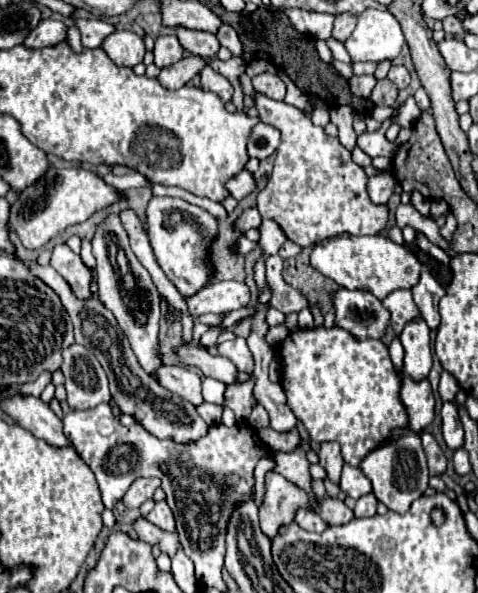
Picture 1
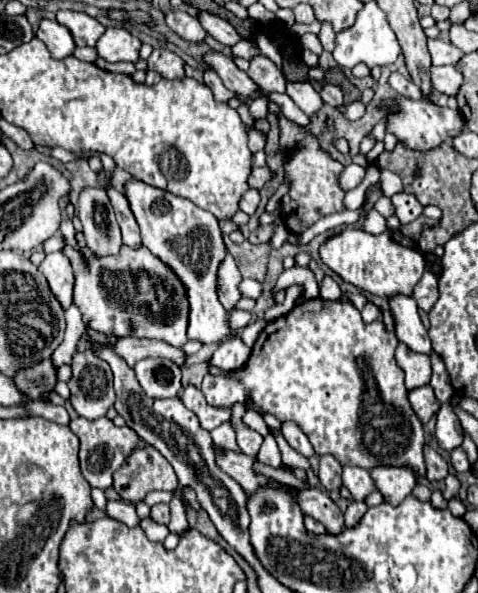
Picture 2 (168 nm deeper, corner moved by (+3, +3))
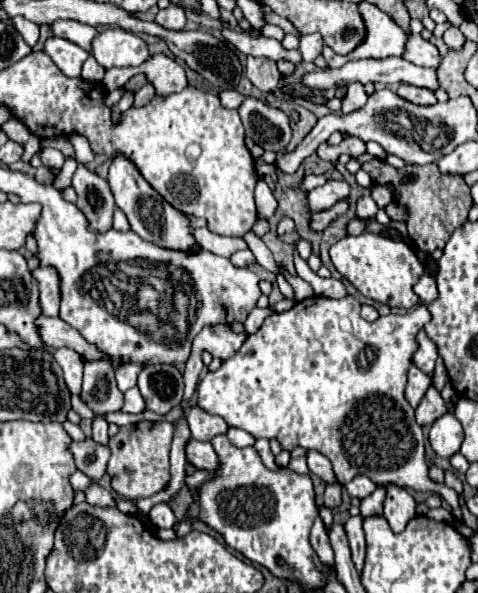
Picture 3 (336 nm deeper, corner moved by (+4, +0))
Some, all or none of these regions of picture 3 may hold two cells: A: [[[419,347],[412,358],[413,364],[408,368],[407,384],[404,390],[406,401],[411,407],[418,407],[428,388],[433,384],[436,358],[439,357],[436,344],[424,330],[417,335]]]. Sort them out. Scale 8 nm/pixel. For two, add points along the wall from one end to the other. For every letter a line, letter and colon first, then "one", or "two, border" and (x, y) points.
A: two, border (412, 364), (415, 364), (432, 379)

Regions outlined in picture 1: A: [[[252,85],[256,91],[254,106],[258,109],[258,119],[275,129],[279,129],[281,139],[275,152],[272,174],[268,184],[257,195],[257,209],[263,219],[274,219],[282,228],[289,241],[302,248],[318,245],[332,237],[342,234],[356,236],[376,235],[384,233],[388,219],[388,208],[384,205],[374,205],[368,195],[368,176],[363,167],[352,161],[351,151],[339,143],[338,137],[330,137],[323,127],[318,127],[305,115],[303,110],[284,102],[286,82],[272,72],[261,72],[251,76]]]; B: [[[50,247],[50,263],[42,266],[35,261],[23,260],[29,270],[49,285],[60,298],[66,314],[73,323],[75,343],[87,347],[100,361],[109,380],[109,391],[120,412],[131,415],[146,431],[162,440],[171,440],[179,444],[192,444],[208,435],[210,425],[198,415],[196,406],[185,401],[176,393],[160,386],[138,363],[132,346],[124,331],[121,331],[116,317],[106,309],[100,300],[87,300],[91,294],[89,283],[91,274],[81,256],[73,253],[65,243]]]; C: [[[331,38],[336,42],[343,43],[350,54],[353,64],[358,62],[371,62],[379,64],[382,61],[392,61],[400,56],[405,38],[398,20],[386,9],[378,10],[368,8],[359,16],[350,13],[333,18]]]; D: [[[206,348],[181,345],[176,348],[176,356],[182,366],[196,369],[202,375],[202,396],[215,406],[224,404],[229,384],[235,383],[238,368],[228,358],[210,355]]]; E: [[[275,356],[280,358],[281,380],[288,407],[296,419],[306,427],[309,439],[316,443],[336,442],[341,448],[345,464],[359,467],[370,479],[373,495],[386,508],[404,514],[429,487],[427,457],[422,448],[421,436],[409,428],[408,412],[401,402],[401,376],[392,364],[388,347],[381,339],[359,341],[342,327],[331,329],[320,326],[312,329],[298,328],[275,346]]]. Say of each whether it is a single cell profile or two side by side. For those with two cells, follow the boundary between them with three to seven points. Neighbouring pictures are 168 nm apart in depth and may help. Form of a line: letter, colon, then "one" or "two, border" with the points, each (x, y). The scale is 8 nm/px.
A: two, border (256, 92), (262, 92), (271, 98), (282, 101)
B: two, border (48, 264), (62, 277), (78, 298), (86, 300)
C: two, border (357, 16), (355, 26), (344, 43)
D: two, border (202, 377), (217, 378), (228, 384)
E: two, border (408, 428), (397, 428), (384, 442), (374, 448), (359, 463), (359, 466)

